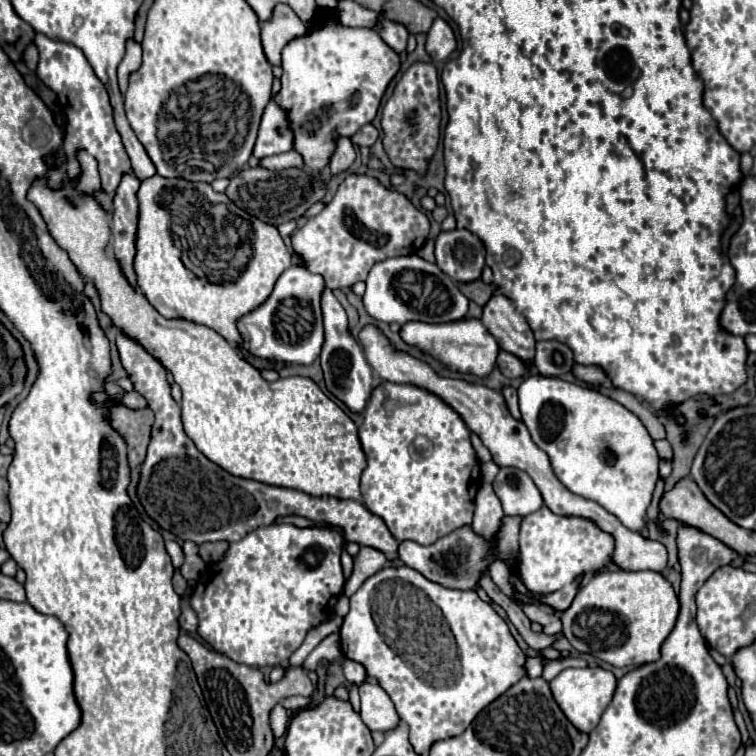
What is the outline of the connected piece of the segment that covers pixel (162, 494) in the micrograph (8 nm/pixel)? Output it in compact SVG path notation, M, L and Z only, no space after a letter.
M117 333L117 349L121 363L135 387L147 399L147 405L155 413L151 441L147 457L141 465L141 479L137 485L137 497L145 513L165 531L173 533L181 541L239 541L261 525L271 525L277 517L301 515L315 523L329 523L345 531L347 541L375 547L387 555L397 557L397 539L389 533L381 517L369 513L359 501L335 499L335 497L313 497L303 491L273 487L251 479L241 479L213 461L209 461L185 435L181 423L181 409L173 401L167 383L167 371L133 339Z

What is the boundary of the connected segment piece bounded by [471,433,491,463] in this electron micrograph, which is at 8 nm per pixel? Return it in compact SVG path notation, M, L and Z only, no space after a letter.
M471 433L471 445L473 445L473 449L475 449L475 455L477 455L477 461L479 461L479 463L483 463L483 461L491 461L491 453L489 453L489 449L481 443L481 439L479 439L475 433Z

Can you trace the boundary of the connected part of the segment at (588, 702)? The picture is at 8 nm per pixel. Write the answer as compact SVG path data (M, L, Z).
M585 667L585 669L565 669L549 685L551 685L551 691L553 691L553 697L555 697L557 705L567 715L567 719L579 731L591 733L597 727L603 711L607 709L607 705L609 705L613 693L615 693L617 679L607 669L601 669L601 667Z

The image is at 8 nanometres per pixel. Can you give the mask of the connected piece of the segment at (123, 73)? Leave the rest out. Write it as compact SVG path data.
M129 39L129 41L127 41L125 57L123 57L123 61L119 63L119 69L117 69L121 93L127 91L127 79L129 79L129 73L137 71L139 67L141 67L141 45L139 45L135 39Z

